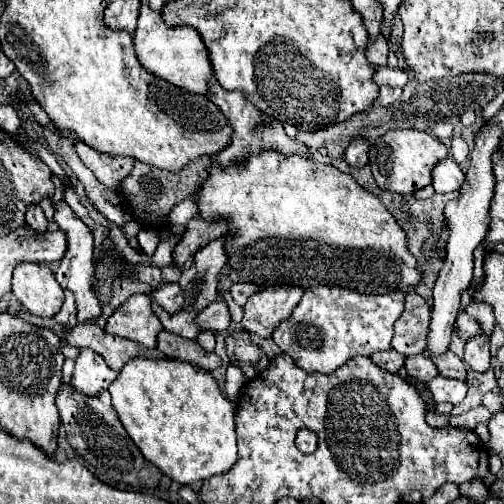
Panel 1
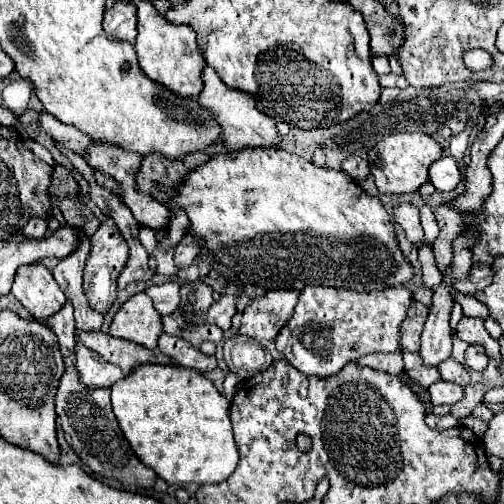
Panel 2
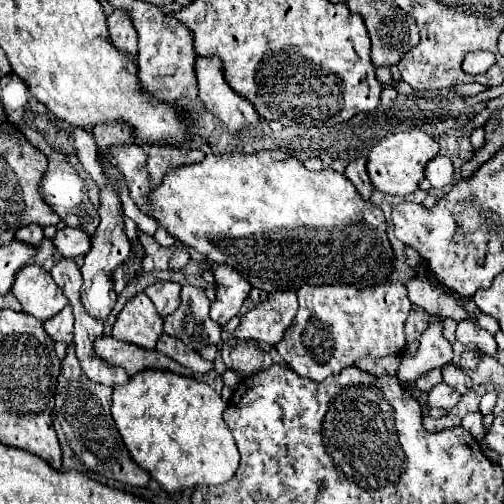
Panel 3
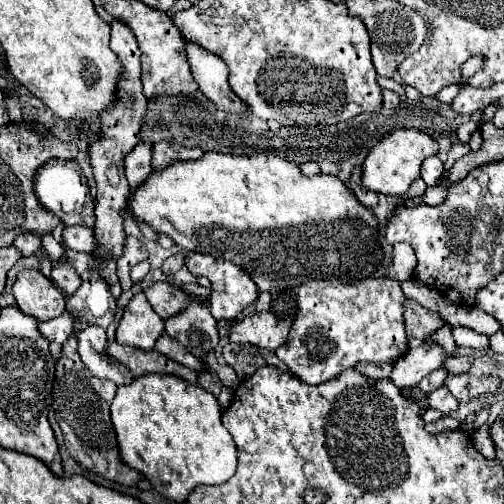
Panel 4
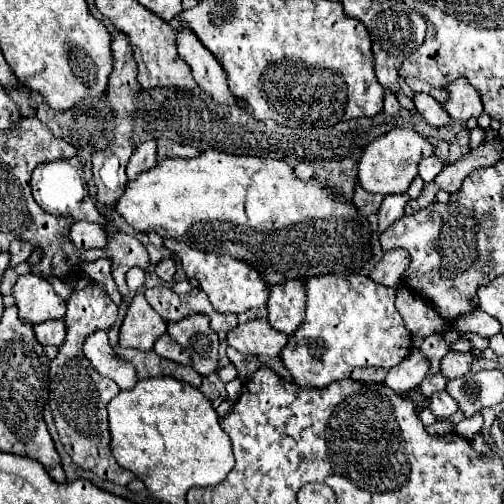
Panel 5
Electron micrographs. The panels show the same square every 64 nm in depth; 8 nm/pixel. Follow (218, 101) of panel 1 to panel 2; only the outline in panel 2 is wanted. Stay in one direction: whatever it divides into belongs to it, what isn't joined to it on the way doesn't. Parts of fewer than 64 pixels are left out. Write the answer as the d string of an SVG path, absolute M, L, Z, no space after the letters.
M206 66L204 68L204 90L198 96L200 104L204 104L208 110L212 110L218 118L218 122L224 128L224 152L232 154L238 150L246 150L246 148L272 148L280 144L280 132L276 128L276 118L268 116L264 112L260 112L252 100L252 96L248 96L242 90L232 90L226 88L226 84L218 78L216 70Z

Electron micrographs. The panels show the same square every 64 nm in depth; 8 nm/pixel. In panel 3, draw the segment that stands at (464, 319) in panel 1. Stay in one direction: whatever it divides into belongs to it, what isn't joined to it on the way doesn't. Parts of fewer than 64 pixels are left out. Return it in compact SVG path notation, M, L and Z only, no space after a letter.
M466 318L466 320L458 322L456 340L462 342L466 348L474 348L482 354L488 354L488 356L498 354L498 346L496 346L494 336L490 332L482 330L480 326L476 326L476 320L472 320L472 318Z

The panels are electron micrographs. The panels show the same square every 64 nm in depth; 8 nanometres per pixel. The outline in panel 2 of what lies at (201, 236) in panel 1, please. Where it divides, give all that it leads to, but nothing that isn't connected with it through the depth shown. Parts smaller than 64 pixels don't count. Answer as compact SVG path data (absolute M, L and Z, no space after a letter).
M188 232L190 236L184 236L180 240L180 244L174 248L174 262L178 268L188 268L196 256L204 250L202 240L196 240L196 236L192 232Z

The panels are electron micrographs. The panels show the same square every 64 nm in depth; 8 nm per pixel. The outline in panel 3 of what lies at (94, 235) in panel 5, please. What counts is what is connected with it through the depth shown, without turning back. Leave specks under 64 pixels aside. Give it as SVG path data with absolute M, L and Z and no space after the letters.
M62 228L52 238L54 248L62 254L62 258L76 258L84 256L90 250L90 238L80 228Z

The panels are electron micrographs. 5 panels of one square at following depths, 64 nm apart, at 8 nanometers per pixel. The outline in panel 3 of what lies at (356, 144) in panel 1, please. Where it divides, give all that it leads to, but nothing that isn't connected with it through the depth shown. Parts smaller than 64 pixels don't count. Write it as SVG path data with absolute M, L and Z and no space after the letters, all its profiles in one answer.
M366 158L362 160L352 160L352 164L348 164L346 172L348 180L358 188L358 192L362 194L364 200L370 198L370 192L372 192L372 184L370 184L370 178L368 178L368 170L366 170Z

